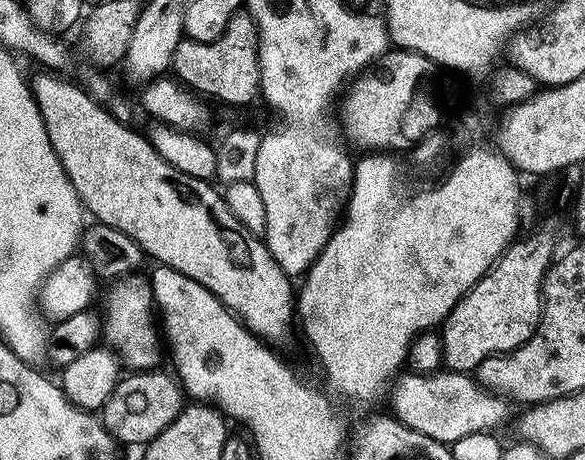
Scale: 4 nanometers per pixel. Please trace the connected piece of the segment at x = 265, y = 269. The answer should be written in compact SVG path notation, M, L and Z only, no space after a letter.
M47 70L40 71L39 73L41 74L39 77L36 78L35 81L33 79L30 81L29 87L31 90L31 95L35 97L35 104L36 106L39 107L39 112L43 116L43 121L45 122L45 130L49 134L49 142L53 146L53 150L57 154L57 158L61 162L61 166L65 170L65 174L69 178L71 185L73 186L75 190L77 190L77 194L79 195L79 201L82 202L84 209L86 209L86 211L90 213L90 215L92 212L92 214L95 215L94 219L98 221L98 223L104 224L105 226L112 227L114 228L114 230L119 230L123 234L127 234L129 238L133 240L133 242L137 242L137 246L141 247L143 252L148 257L150 257L150 259L152 256L152 258L155 259L155 262L158 262L159 264L164 264L165 266L169 266L173 270L177 270L181 274L185 274L189 278L193 278L193 282L201 282L201 286L205 286L205 290L209 290L212 294L214 294L215 297L217 297L218 300L221 303L223 303L223 305L226 306L228 310L230 310L231 313L233 313L237 317L239 323L242 324L243 327L248 328L248 330L251 331L252 336L258 336L260 340L272 346L279 346L279 343L281 343L282 340L285 339L286 336L290 334L291 324L293 328L293 321L296 319L296 316L297 316L297 296L296 296L296 293L293 291L293 288L291 292L291 284L293 284L292 277L287 276L285 274L285 270L281 270L281 266L277 266L277 262L273 258L273 254L269 254L269 250L267 249L266 243L264 243L264 241L260 239L260 237L256 235L256 233L251 232L249 229L247 229L245 225L243 225L242 222L240 222L238 217L235 216L233 210L229 208L226 201L224 200L224 193L220 191L220 189L219 190L215 189L213 186L215 185L214 183L208 182L206 180L202 180L201 178L193 178L189 174L185 174L181 170L177 170L177 166L169 166L169 162L165 162L165 158L161 158L161 154L157 154L157 150L155 149L155 147L152 146L150 139L148 139L148 137L144 135L144 133L142 136L141 133L134 132L134 130L131 129L133 127L128 126L126 123L119 121L118 118L116 118L111 113L111 111L109 111L106 107L104 107L102 103L99 103L98 101L94 100L93 97L91 97L91 94L89 93L86 87L81 86L81 88L78 88L77 85L70 84L70 82L67 80L62 80L63 78L62 75L52 74L50 71L47 71Z

